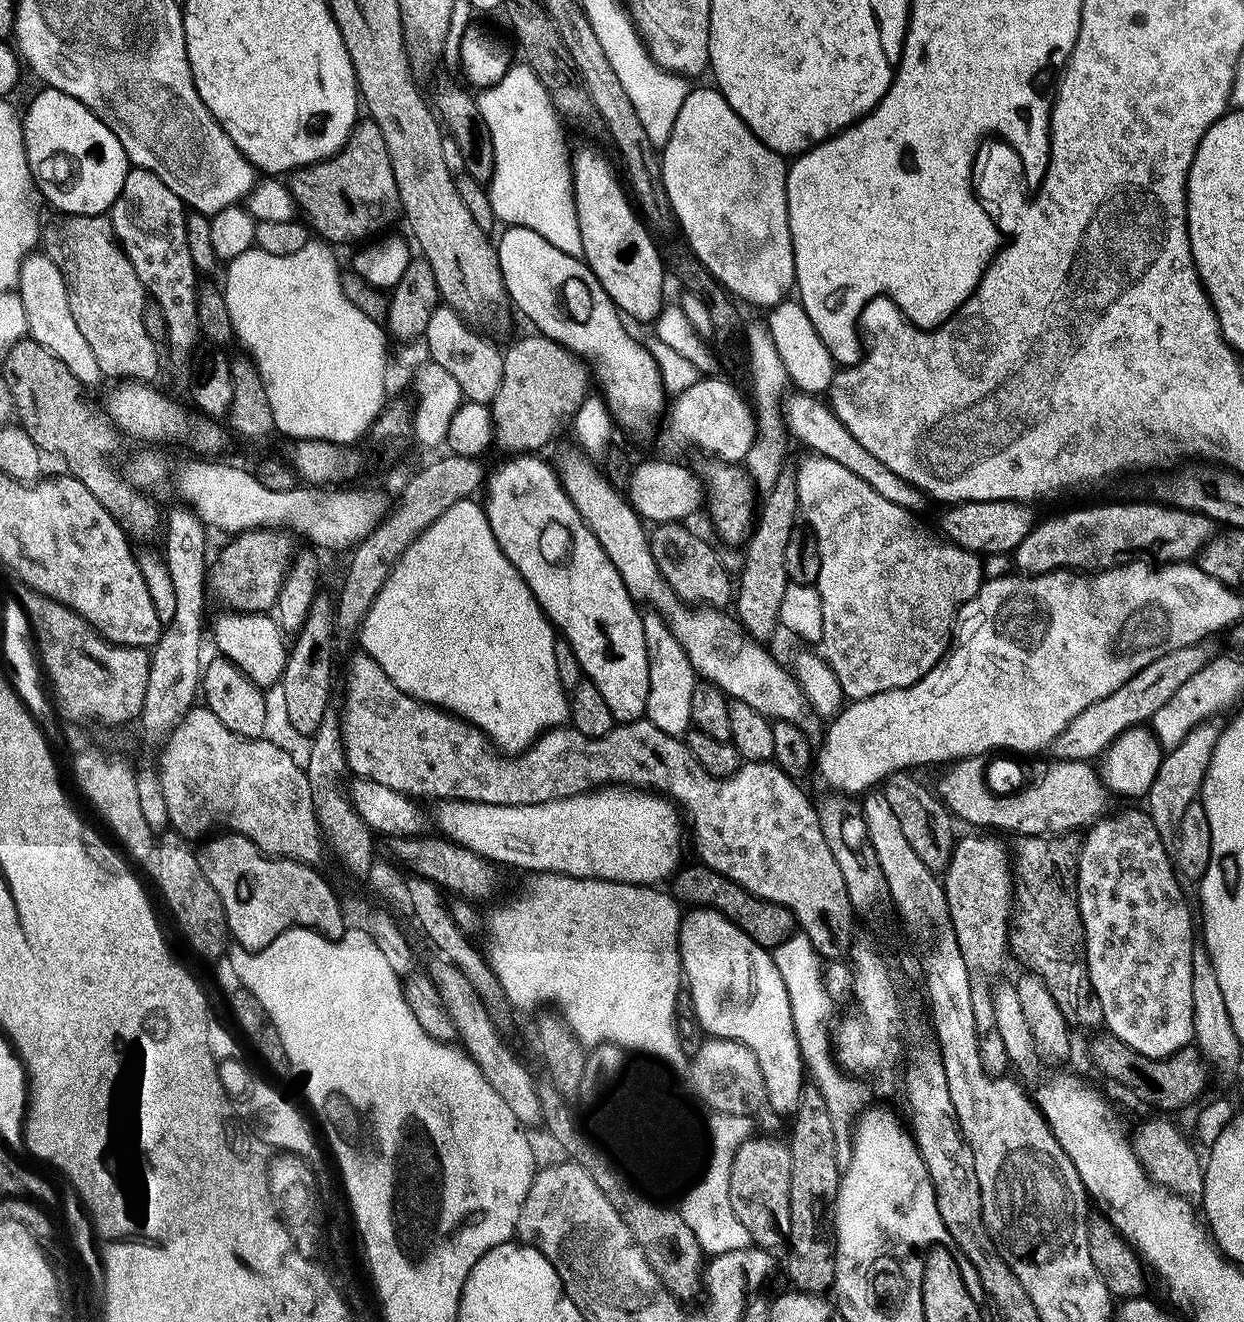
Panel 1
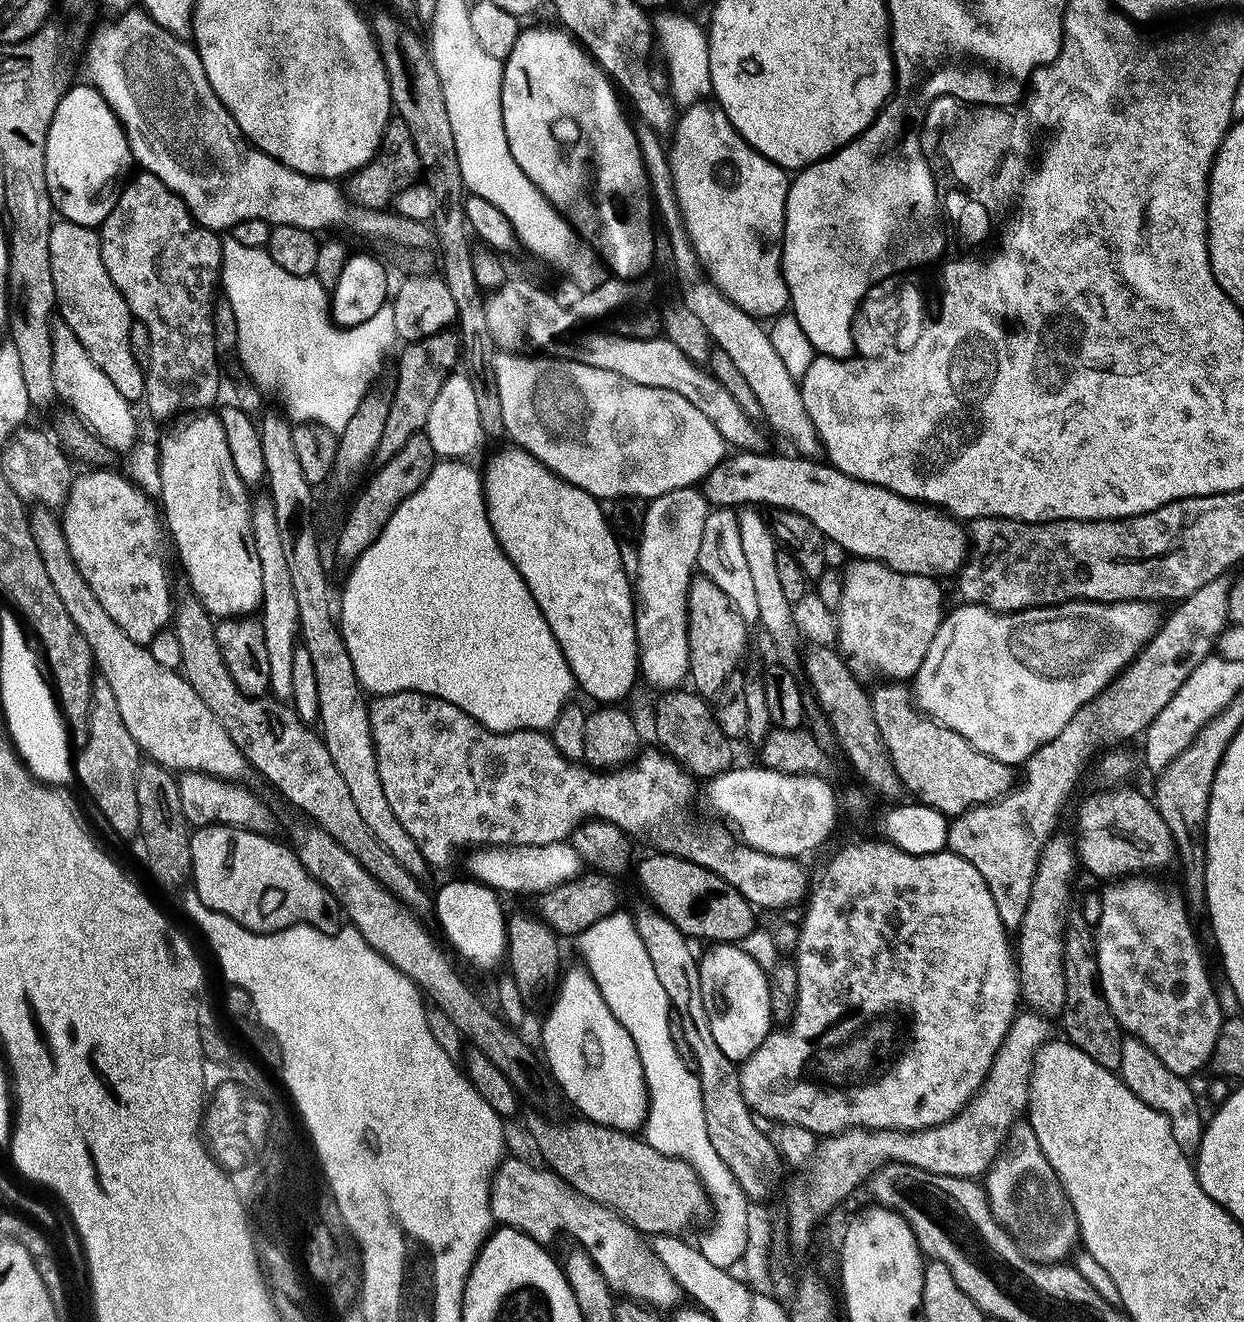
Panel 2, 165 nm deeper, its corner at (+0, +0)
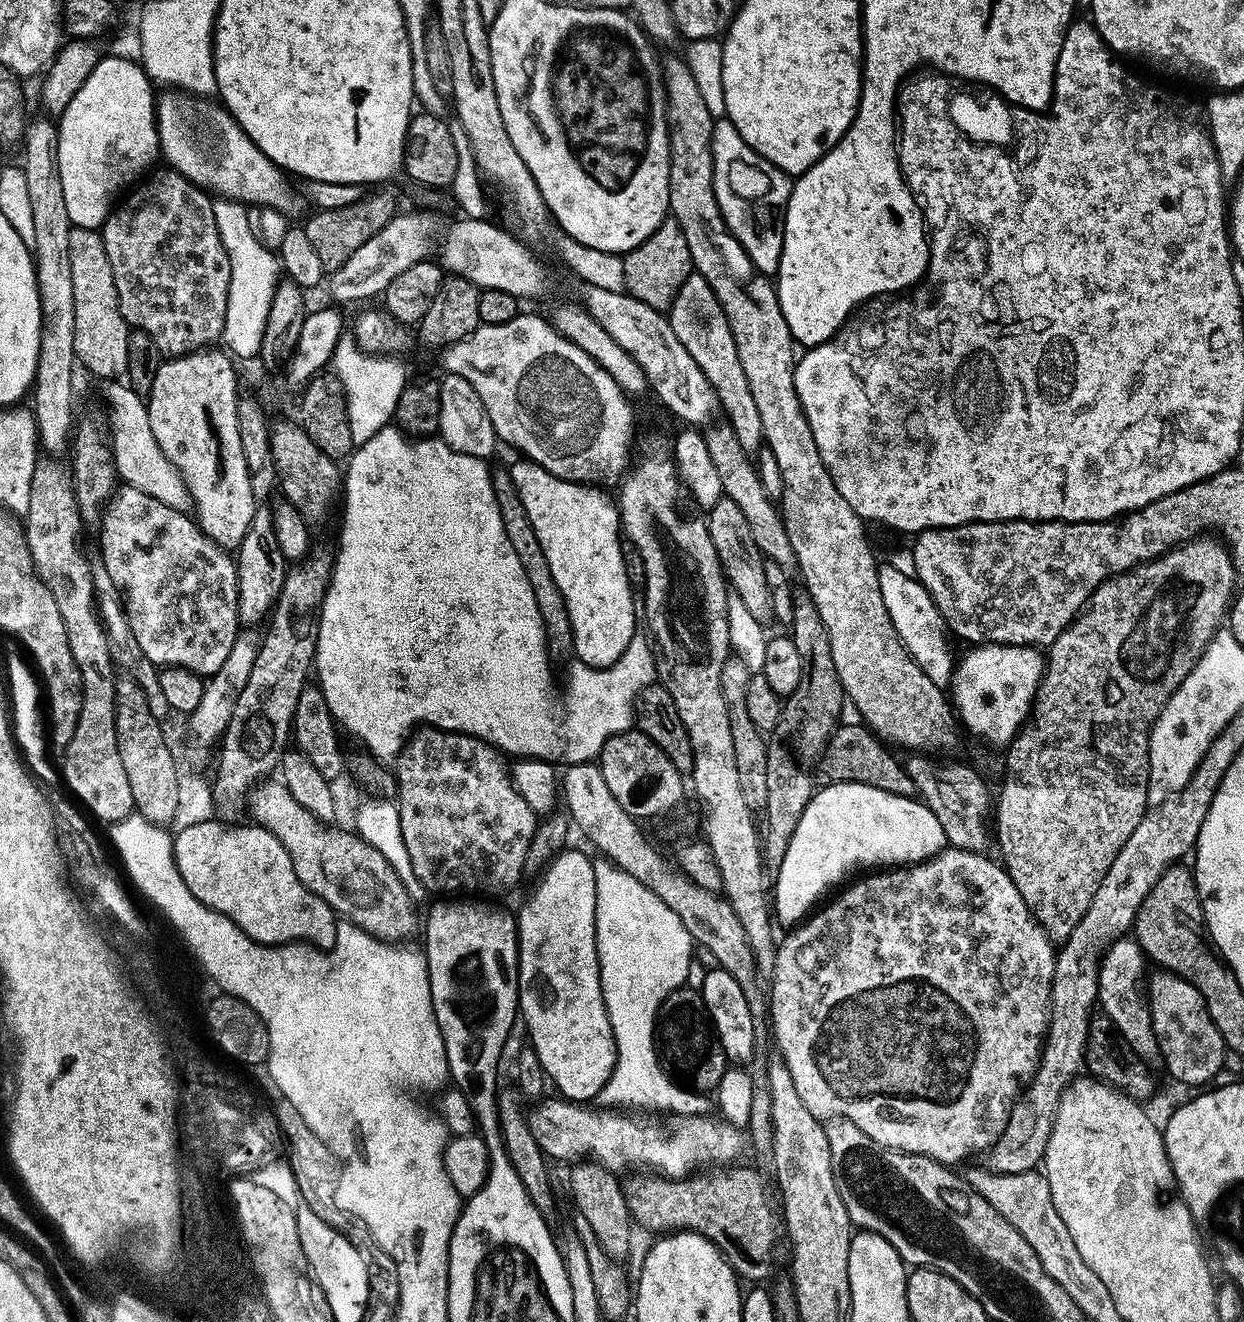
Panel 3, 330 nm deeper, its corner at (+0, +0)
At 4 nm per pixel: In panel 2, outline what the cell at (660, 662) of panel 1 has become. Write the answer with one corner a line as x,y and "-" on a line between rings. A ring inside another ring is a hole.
697,487
678,488
653,497
648,503
646,518
636,542
638,548
638,570
634,577
634,599
636,602
635,634
637,640
638,672
642,680
652,688
676,690
689,679
688,644
688,588
697,567
698,549
702,542
702,529
710,511
703,491

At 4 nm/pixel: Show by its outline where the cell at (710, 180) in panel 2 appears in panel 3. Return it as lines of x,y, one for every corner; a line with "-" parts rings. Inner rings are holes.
727,118
713,123
712,161
714,194
726,226
734,238
738,238
757,272
775,277
782,258
784,210
792,193
793,181
787,172
758,155

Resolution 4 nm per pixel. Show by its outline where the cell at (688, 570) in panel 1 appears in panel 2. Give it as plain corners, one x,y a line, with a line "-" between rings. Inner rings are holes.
703,574
693,575
688,588
688,674
697,696
715,698
718,690
722,690
722,682
741,667
748,632
749,625
745,624
742,614
734,610
734,602
722,594
722,589

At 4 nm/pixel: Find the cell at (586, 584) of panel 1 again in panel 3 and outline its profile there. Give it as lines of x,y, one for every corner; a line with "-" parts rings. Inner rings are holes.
520,458
516,465
511,465
510,471
514,486
522,498
522,506
526,506
526,518
530,518
534,534
538,534
542,554
546,554
546,563
550,565
550,574
566,602
575,659
592,668
609,668
618,662
618,658
622,658
626,646
630,646
638,632
638,604
632,601
634,585
628,581
622,558
622,529
617,501
613,497
611,500
603,492
603,487
563,480
527,458

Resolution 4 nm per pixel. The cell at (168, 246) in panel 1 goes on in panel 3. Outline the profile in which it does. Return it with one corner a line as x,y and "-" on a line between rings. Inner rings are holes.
173,170
165,171
153,171
135,189
137,192
124,205
121,203
119,206
113,207
111,214
108,215
108,219
102,225
102,235
104,245
106,246
106,258
110,258
110,270
114,270
114,286
118,286
118,302
120,303
120,309
126,318
126,322
135,331
150,334
150,338
158,346
160,353
165,357
171,358
174,356
184,356
188,352
201,351
215,345
223,337
226,302
230,294
230,258
226,254
226,246
222,246
222,238
218,234
218,222
214,222
213,197
205,189
185,178
182,173

